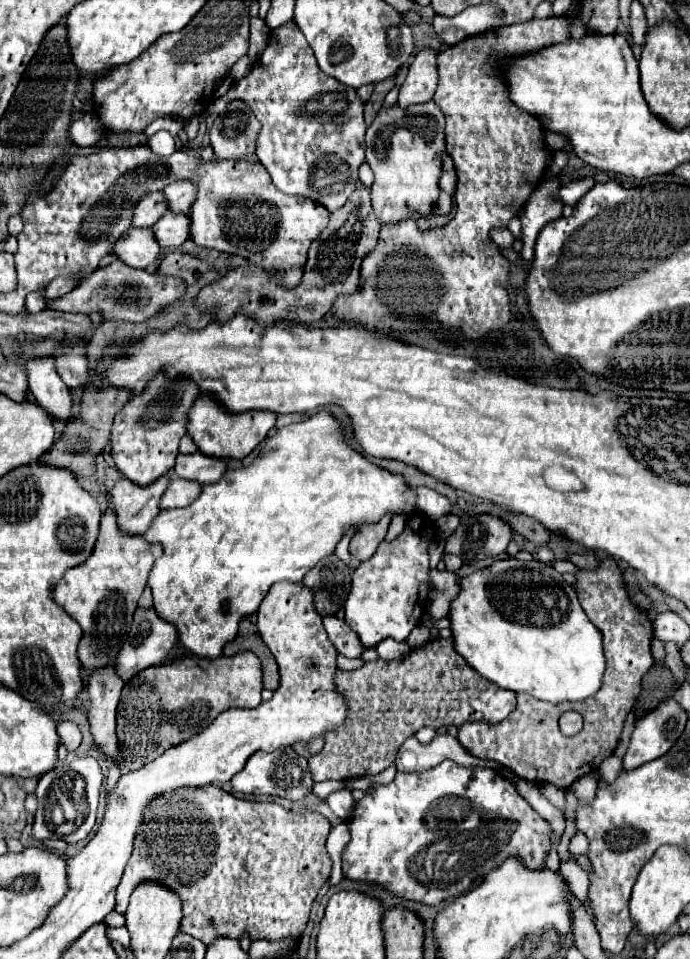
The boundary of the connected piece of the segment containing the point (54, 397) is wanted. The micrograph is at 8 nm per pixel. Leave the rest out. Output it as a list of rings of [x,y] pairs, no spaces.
[[[50,355],[30,357],[26,361],[26,371],[28,371],[28,385],[34,399],[44,409],[48,409],[56,419],[60,421],[72,419],[70,391],[56,369],[56,361]]]

